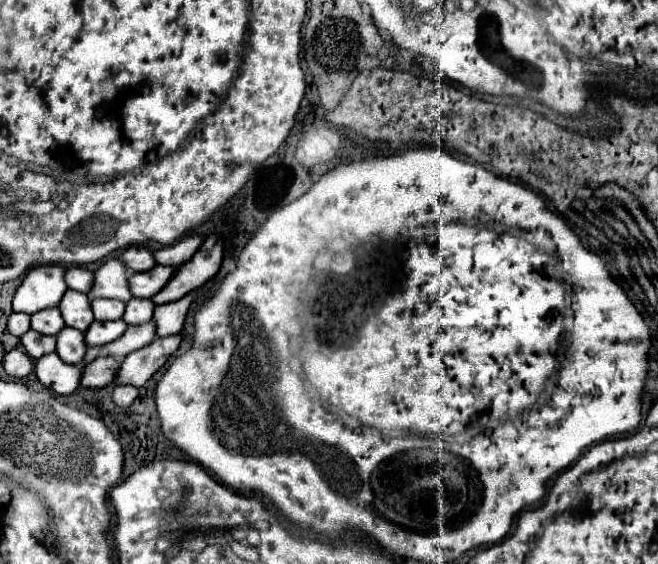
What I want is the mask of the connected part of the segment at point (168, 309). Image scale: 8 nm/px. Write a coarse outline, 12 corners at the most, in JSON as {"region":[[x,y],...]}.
{"region":[[196,294],[156,306],[160,338],[182,332]]}

